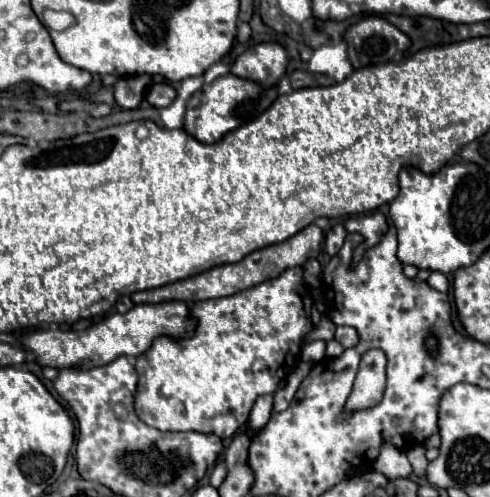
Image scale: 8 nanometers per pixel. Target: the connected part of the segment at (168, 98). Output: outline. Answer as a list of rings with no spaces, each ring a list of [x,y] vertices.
[[[156,83],[156,85],[150,87],[146,99],[148,99],[148,103],[150,103],[152,107],[158,107],[158,109],[160,109],[160,107],[168,107],[168,105],[176,99],[176,91],[174,91],[174,87],[168,85],[168,83]]]

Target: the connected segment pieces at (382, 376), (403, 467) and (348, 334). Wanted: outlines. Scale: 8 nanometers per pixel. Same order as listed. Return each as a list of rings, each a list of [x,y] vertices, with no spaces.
[[[370,349],[362,357],[354,391],[348,397],[346,407],[354,411],[376,405],[382,397],[384,381],[386,381],[386,355],[380,349]]]
[[[382,445],[378,459],[372,463],[372,467],[380,473],[384,473],[388,479],[408,477],[412,473],[410,461],[406,457],[406,451],[396,449],[394,445]]]
[[[336,327],[336,337],[334,339],[338,343],[342,343],[344,347],[356,347],[358,341],[360,341],[360,335],[352,327]]]

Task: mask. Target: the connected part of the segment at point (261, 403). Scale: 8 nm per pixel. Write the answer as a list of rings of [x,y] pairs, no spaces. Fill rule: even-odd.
[[[264,395],[264,397],[258,397],[252,411],[250,411],[250,429],[256,431],[256,429],[262,429],[270,415],[272,415],[272,401],[274,397],[272,395]]]

